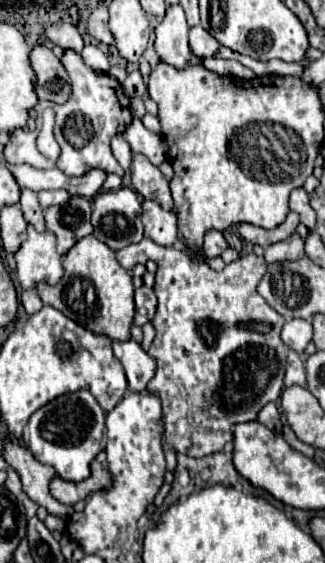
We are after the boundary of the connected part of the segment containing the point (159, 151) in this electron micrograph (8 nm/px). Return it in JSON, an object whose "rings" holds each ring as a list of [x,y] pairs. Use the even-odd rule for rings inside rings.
{"rings":[[[138,118],[132,120],[132,124],[122,136],[126,138],[134,154],[144,154],[154,166],[160,166],[166,160],[166,140],[160,134],[154,134],[148,128],[144,128],[144,124]]]}

